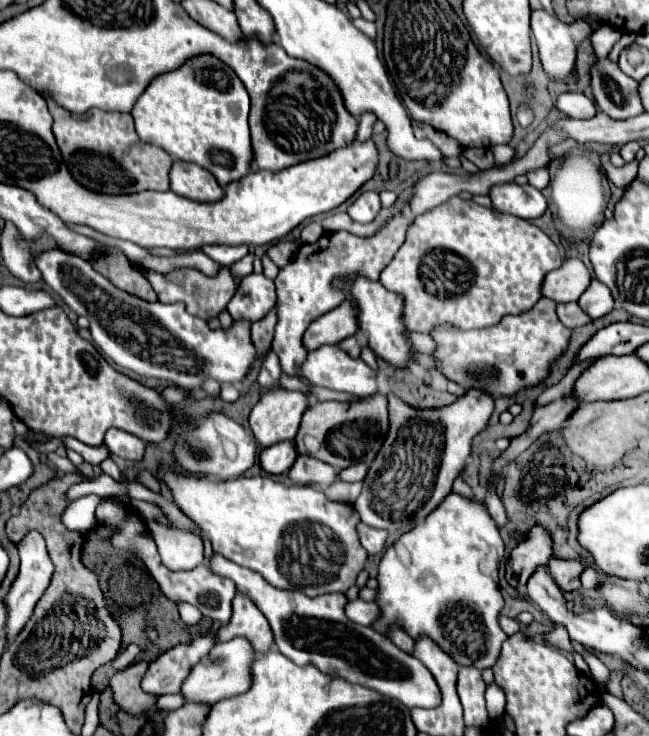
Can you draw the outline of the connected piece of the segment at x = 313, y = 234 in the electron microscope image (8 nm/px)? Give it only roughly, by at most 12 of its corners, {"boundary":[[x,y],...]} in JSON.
{"boundary":[[319,223],[308,224],[301,232],[301,241],[315,243],[324,234]]}

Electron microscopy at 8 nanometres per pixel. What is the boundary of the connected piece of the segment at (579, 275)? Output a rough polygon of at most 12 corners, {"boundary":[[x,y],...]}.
{"boundary":[[579,259],[547,273],[541,295],[555,303],[581,297],[591,277]]}

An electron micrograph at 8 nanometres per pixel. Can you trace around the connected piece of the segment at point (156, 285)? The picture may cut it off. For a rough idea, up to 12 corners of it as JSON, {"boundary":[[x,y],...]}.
{"boundary":[[229,267],[141,271],[161,303],[181,301],[191,315],[219,315],[235,293]]}

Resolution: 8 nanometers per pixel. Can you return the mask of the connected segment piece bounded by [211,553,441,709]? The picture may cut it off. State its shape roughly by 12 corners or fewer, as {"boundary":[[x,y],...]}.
{"boundary":[[217,553],[301,667],[409,709],[437,707],[419,659],[345,617],[343,593],[275,589]]}

